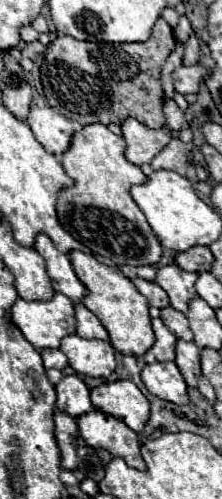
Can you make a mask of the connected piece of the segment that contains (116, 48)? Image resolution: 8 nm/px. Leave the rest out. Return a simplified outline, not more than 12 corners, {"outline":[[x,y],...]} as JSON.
{"outline":[[172,27],[144,43],[58,35],[50,107],[82,125],[164,127]]}

